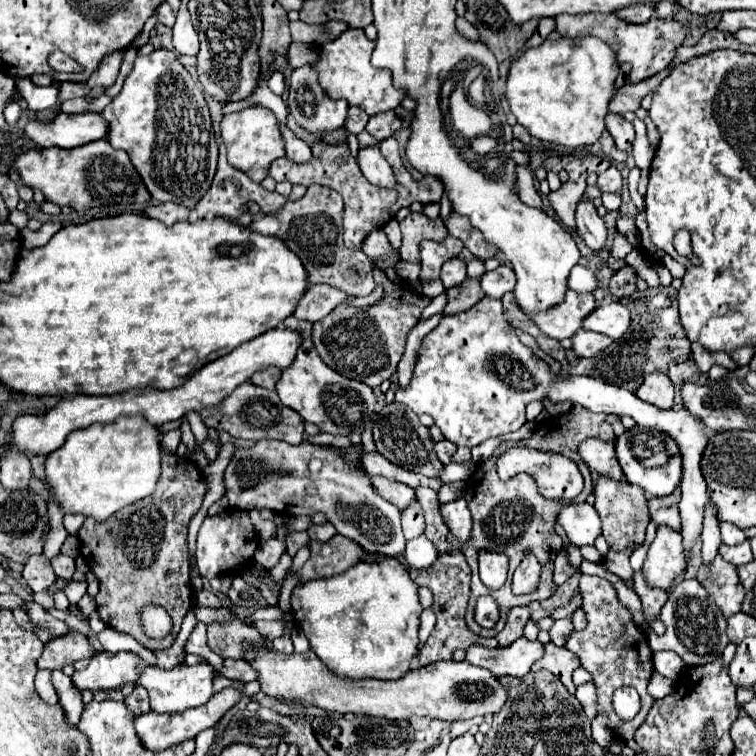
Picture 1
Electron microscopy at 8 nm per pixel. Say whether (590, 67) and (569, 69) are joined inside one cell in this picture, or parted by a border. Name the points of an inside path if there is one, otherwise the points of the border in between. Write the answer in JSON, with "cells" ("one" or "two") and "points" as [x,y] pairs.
{"cells":"one","points":[[579,64]]}

